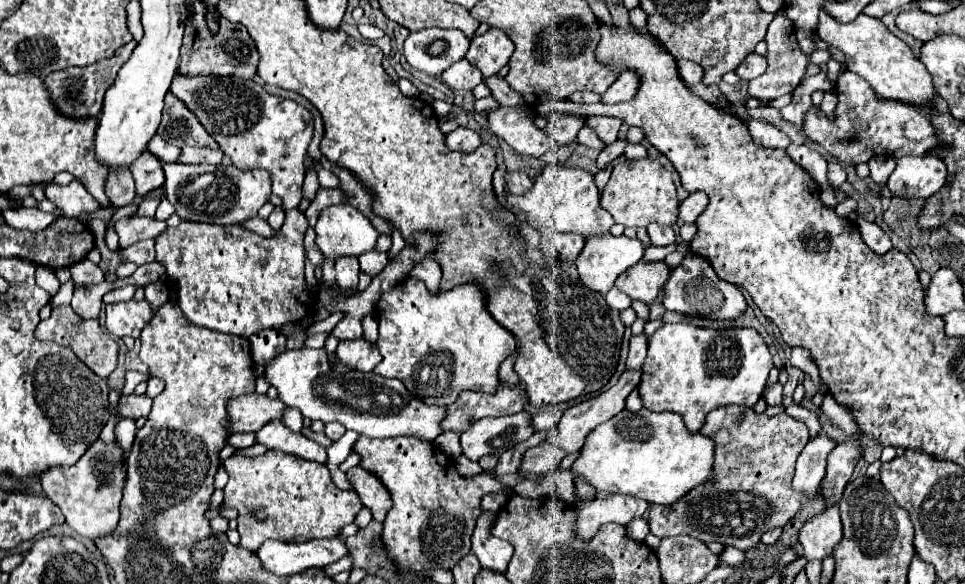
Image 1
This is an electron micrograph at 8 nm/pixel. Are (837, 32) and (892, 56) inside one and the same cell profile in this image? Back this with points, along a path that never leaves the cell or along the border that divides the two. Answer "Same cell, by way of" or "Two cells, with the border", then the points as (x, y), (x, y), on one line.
Same cell, by way of (887, 55)

